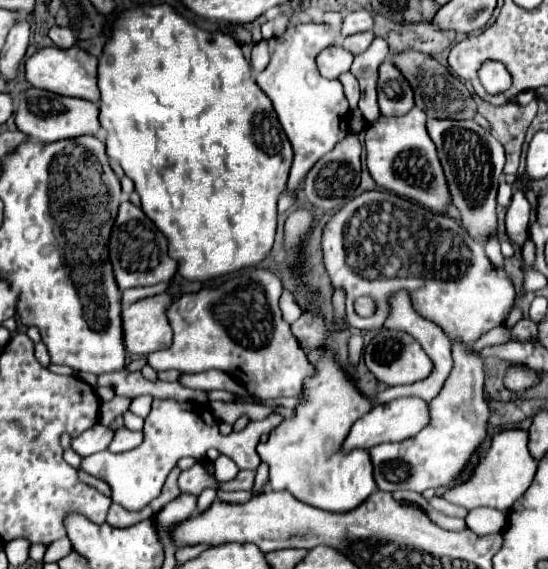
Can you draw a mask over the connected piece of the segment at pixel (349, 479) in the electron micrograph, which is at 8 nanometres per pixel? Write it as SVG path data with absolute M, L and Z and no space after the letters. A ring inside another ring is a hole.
M306 307L302 317L296 323L292 323L292 333L298 337L304 351L310 353L310 351L320 349L324 353L316 361L310 361L310 365L314 367L314 375L306 377L306 381L304 381L300 401L294 407L294 417L282 419L282 423L268 433L266 441L258 443L256 451L258 451L260 459L270 467L270 485L274 491L288 489L294 497L298 497L298 501L306 501L318 509L344 513L344 511L358 507L362 501L366 501L366 497L370 493L376 491L376 481L372 475L372 461L370 461L368 449L352 449L350 453L342 451L342 443L344 443L350 427L354 425L354 421L358 417L366 415L372 409L372 401L360 393L360 389L352 381L352 375L340 365L340 359L334 353L334 349L330 349L334 331L324 321L322 315L316 315L310 307Z

